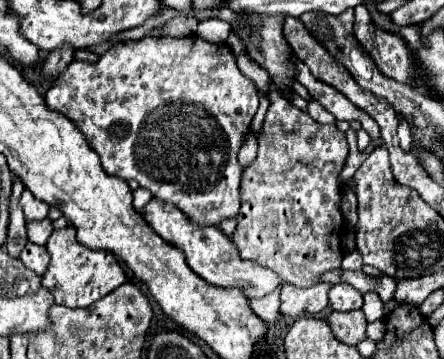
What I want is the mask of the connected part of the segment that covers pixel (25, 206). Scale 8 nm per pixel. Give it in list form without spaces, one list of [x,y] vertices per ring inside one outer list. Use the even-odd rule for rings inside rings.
[[[28,190],[22,192],[20,206],[22,206],[22,210],[24,210],[26,220],[44,220],[46,214],[48,214],[48,210],[50,210],[48,204],[36,200],[36,198],[32,196],[32,192],[28,192]]]

